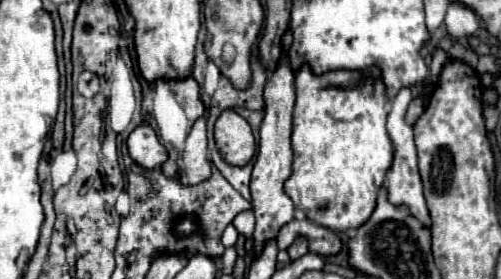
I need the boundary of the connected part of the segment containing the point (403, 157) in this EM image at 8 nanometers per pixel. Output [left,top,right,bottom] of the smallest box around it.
[384,89,432,229]

